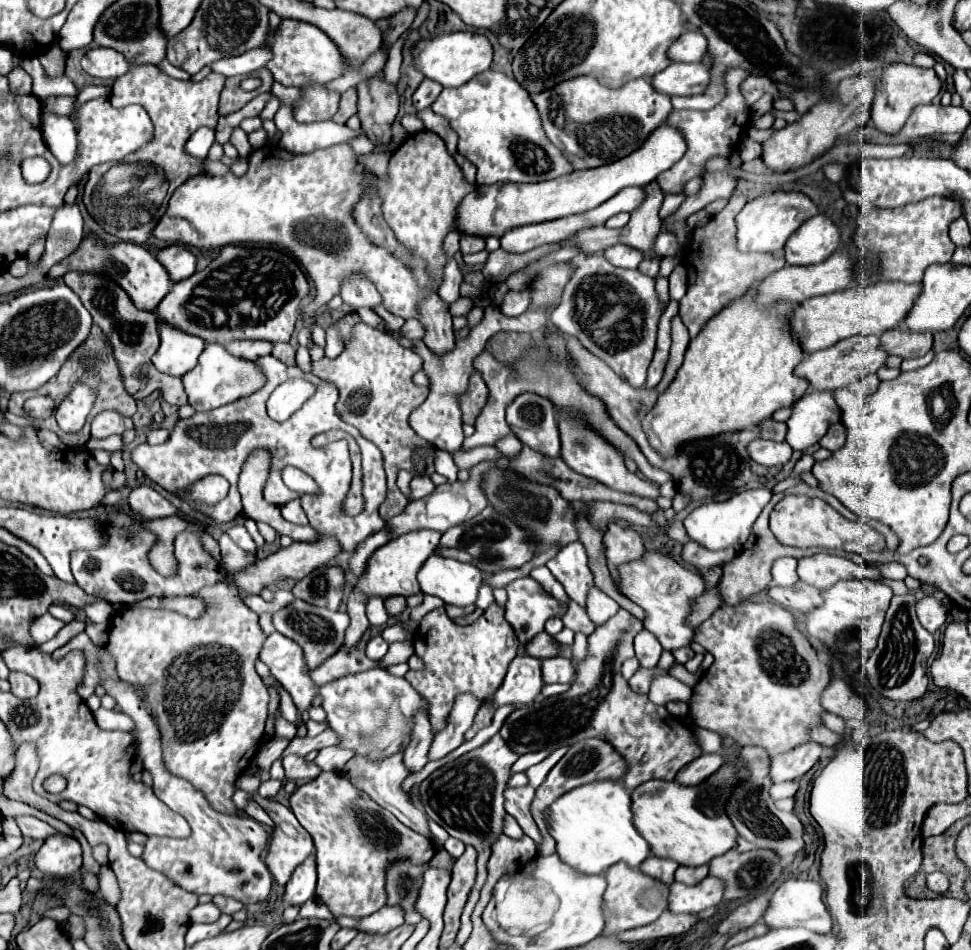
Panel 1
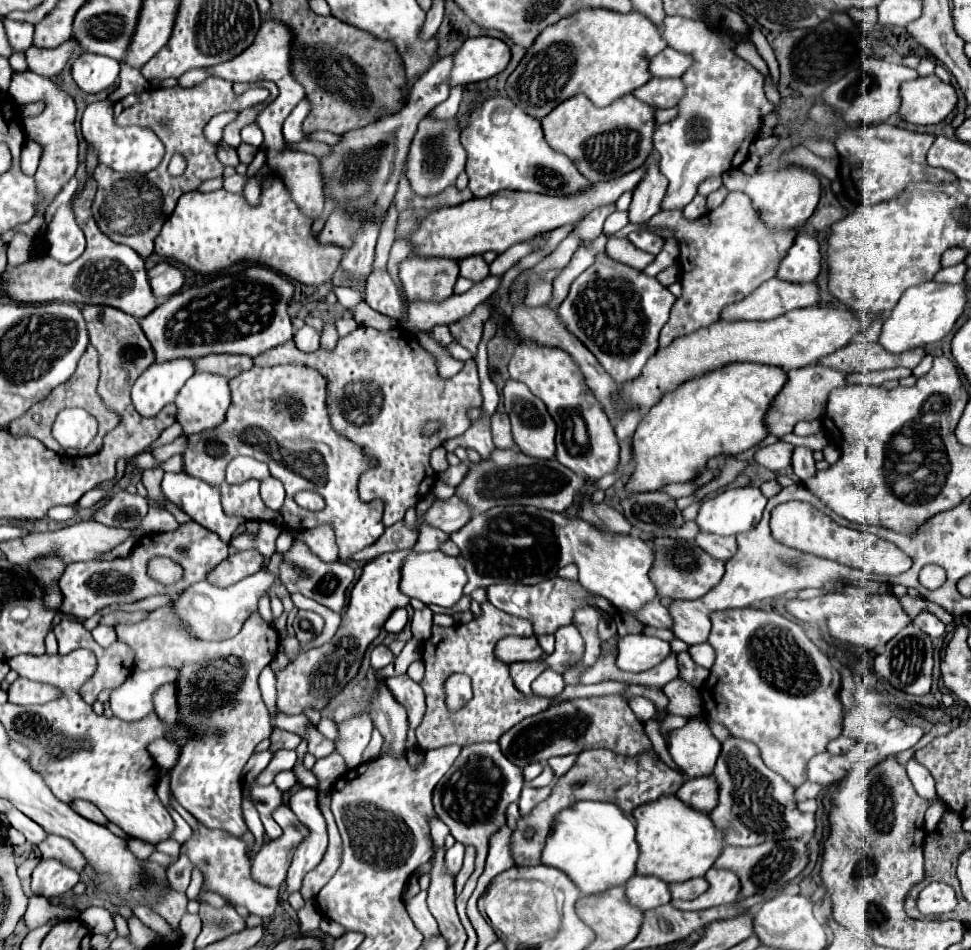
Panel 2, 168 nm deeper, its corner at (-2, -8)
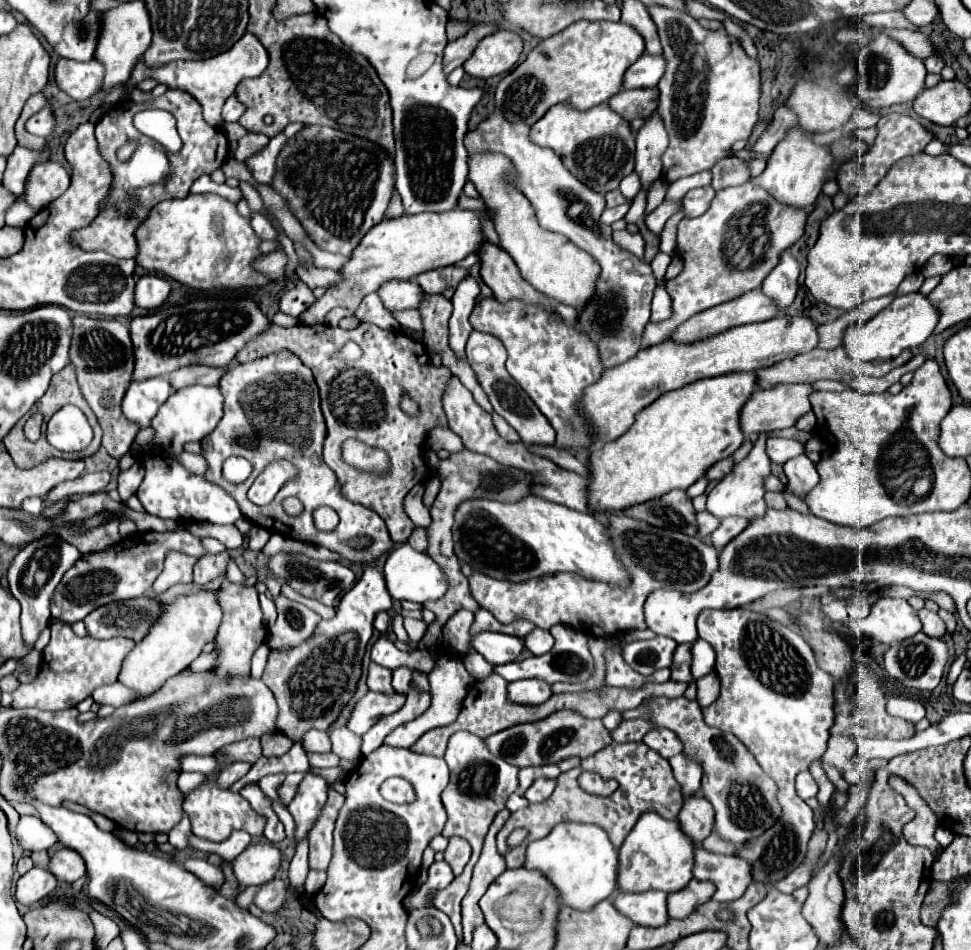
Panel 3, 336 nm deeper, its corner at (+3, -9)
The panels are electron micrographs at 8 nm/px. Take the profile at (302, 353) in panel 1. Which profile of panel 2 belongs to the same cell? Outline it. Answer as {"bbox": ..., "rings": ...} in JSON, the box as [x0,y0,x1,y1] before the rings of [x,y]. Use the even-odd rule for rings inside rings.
{"bbox":[294,325,320,351],"rings":[[[304,325],[302,329],[298,329],[294,333],[294,341],[296,341],[298,349],[302,349],[302,351],[316,351],[320,345],[320,333],[314,327]]]}

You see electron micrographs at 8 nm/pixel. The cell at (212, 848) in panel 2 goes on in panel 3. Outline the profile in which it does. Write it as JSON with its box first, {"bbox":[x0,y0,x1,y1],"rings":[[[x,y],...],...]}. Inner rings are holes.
{"bbox":[253,880,287,912],"rings":[[[271,880],[259,888],[253,904],[263,912],[277,912],[287,900],[287,886],[283,880]]]}

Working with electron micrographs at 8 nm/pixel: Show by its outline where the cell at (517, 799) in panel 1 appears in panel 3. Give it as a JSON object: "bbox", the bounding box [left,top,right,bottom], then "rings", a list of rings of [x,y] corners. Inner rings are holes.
{"bbox":[525,776,555,804],"rings":[[[539,776],[527,790],[525,790],[525,798],[529,800],[529,804],[539,804],[543,800],[547,800],[551,796],[555,788],[555,780],[549,780],[549,778],[543,778]]]}

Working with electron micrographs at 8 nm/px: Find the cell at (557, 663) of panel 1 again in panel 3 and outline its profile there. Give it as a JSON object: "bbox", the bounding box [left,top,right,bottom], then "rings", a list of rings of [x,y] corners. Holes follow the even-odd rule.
{"bbox":[507,678,551,704],"rings":[[[529,678],[529,680],[517,680],[507,684],[509,700],[517,704],[543,704],[551,698],[551,684],[541,682],[541,678]]]}

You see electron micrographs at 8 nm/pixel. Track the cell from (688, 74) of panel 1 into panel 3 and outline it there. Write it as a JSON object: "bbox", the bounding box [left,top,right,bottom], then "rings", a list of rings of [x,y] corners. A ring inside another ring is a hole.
{"bbox":[609,88,659,120],"rings":[[[637,88],[637,90],[621,90],[609,100],[609,106],[627,120],[649,118],[659,104],[659,96],[655,88]]]}

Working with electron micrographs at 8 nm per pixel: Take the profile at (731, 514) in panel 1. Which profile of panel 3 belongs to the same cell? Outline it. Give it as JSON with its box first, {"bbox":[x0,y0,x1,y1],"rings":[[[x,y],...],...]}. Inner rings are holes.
{"bbox":[707,434,771,520],"rings":[[[761,434],[757,444],[753,446],[753,450],[749,452],[749,456],[745,460],[741,460],[737,466],[733,466],[733,472],[727,474],[709,494],[707,494],[707,512],[713,514],[715,518],[723,520],[729,516],[741,516],[747,520],[759,518],[765,514],[767,506],[765,506],[765,488],[763,488],[763,478],[771,474],[771,462],[769,456],[765,454],[765,440],[763,438],[767,434]]]}

